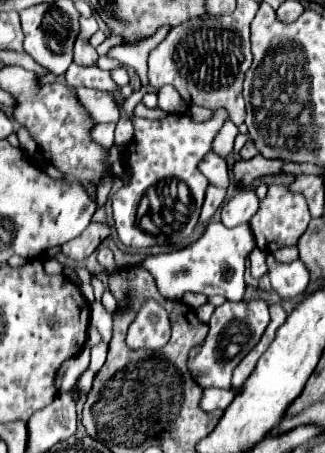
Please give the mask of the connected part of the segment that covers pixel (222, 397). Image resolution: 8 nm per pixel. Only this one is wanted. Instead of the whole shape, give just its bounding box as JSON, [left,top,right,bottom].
[200,389,236,411]

